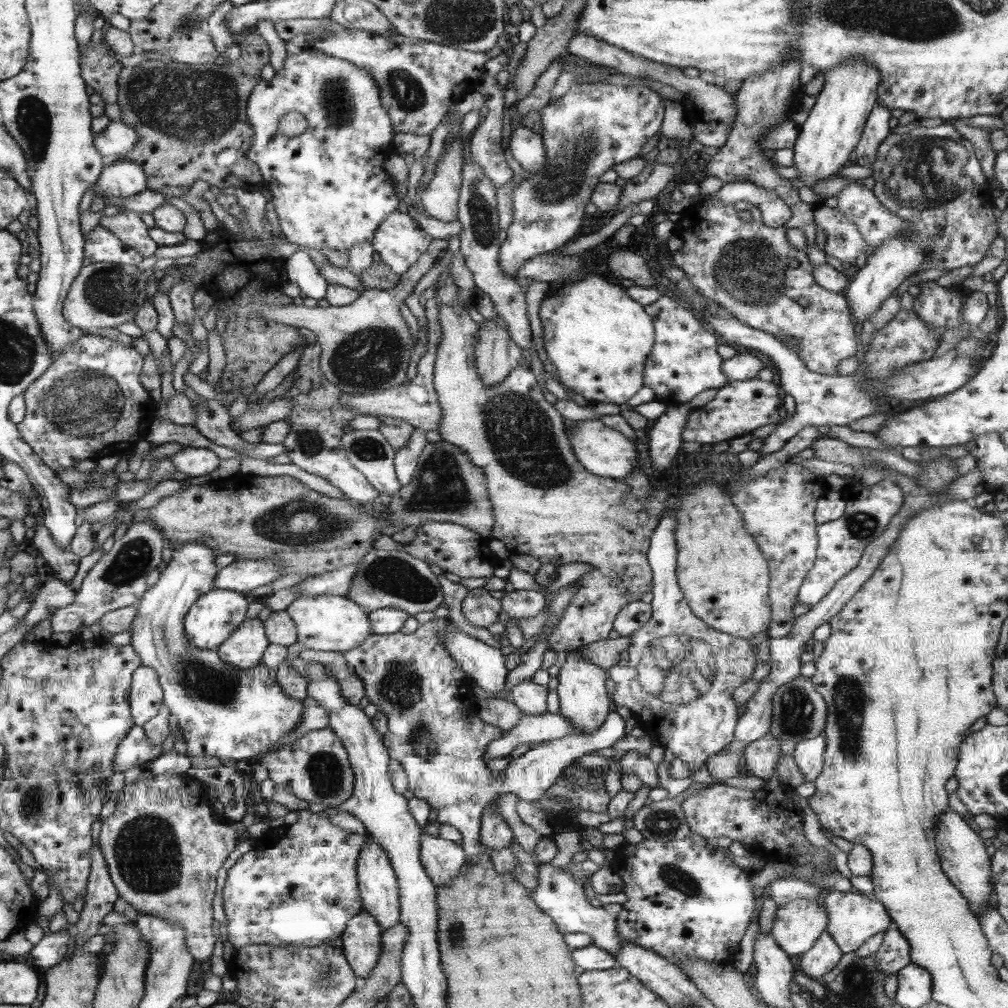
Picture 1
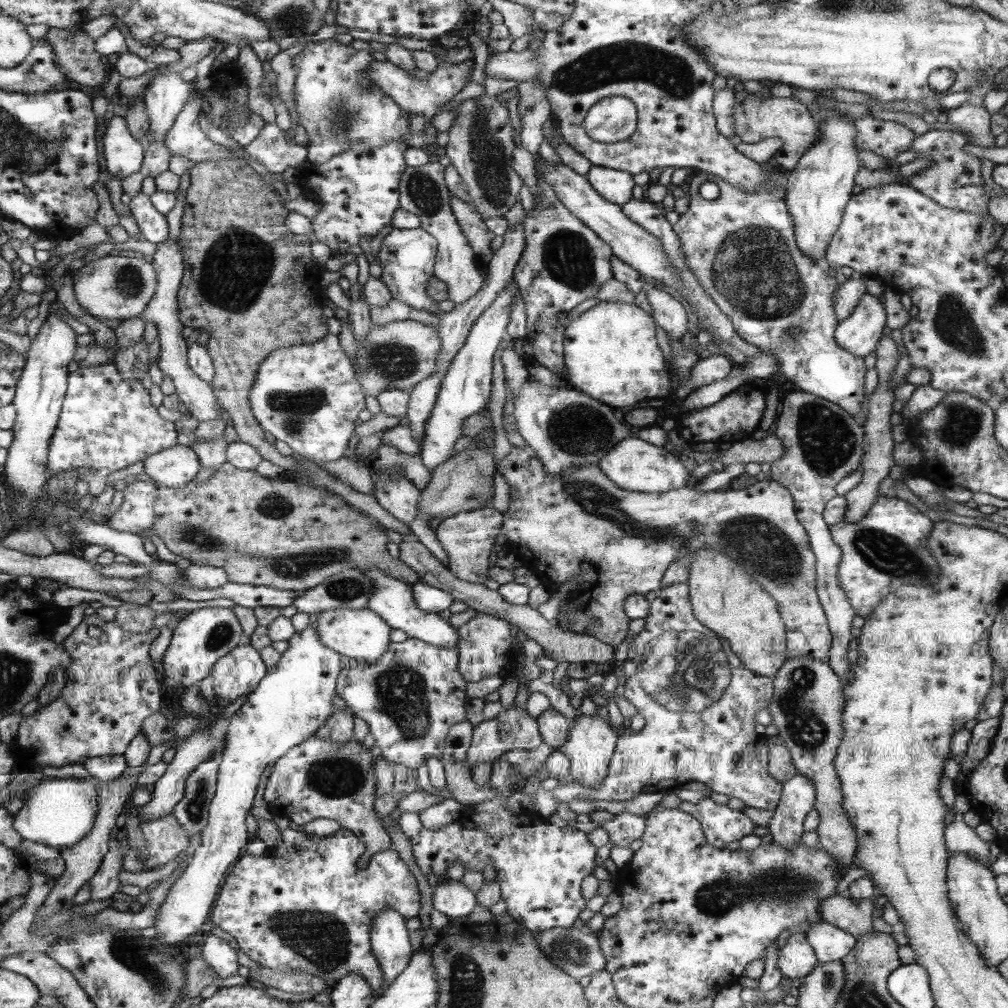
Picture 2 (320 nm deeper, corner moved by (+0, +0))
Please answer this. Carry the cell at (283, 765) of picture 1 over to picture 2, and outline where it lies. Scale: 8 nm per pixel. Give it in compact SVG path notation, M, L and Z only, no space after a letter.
M311 736L278 759L268 776L263 798L267 804L278 806L284 818L300 826L318 818L328 818L339 822L342 829L351 830L366 847L366 852L356 862L358 869L364 869L372 854L393 846L373 808L377 800L377 779L373 769L376 758L370 748L355 738L337 744L329 738Z

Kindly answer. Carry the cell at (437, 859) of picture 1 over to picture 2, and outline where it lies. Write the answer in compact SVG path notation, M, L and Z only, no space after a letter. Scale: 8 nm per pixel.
M448 878L439 881L433 887L432 904L435 910L448 919L462 919L469 916L477 903L476 894L472 893L461 880Z

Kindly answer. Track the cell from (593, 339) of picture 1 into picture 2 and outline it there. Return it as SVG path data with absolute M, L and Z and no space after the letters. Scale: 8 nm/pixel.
M600 301L597 305L578 316L569 323L565 331L564 380L571 388L575 388L611 407L622 408L632 406L640 400L671 398L674 384L666 368L666 361L656 341L655 320L648 312L626 302Z

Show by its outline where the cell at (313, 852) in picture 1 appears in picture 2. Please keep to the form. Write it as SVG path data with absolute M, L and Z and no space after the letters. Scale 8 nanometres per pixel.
M291 828L280 832L282 845L271 846L261 856L243 856L234 864L218 893L210 922L234 937L242 952L260 967L280 973L308 973L331 983L356 973L375 991L378 990L384 975L376 957L372 955L370 925L374 916L390 907L404 919L419 916L421 895L416 876L394 846L372 854L366 868L358 869L356 862L366 852L366 847L347 828L340 828L338 832L321 838Z

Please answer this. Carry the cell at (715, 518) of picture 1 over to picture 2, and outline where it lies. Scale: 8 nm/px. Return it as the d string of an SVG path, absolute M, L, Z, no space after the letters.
M698 549L691 560L689 599L694 616L719 637L730 642L744 668L773 677L787 661L786 625L777 602L738 563L714 551Z

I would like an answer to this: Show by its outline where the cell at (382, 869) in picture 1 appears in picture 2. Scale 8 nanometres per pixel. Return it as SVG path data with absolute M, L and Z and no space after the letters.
M392 907L384 909L378 915L378 924L374 924L374 957L378 956L378 965L382 964L382 972L386 972L386 984L381 984L381 987L376 990L376 994L385 994L386 990L398 976L405 972L409 967L409 961L413 957L412 946L410 945L410 938L408 936L408 928L406 928L404 916L398 915Z

